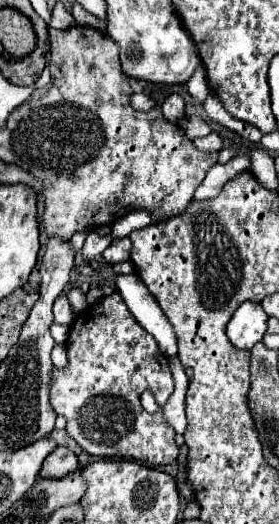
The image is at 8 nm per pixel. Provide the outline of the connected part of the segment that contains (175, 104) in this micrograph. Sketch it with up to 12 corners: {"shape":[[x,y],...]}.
{"shape":[[169,95],[163,101],[165,119],[175,121],[185,113],[183,97]]}

